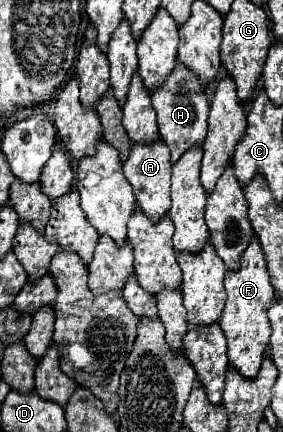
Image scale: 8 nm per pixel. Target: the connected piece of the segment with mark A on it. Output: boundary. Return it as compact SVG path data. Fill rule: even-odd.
M161 138L153 142L133 142L131 152L127 160L123 162L123 174L133 186L133 194L137 198L139 208L153 220L163 218L169 208L171 208L171 198L169 198L169 180L171 180L171 156L169 148Z

